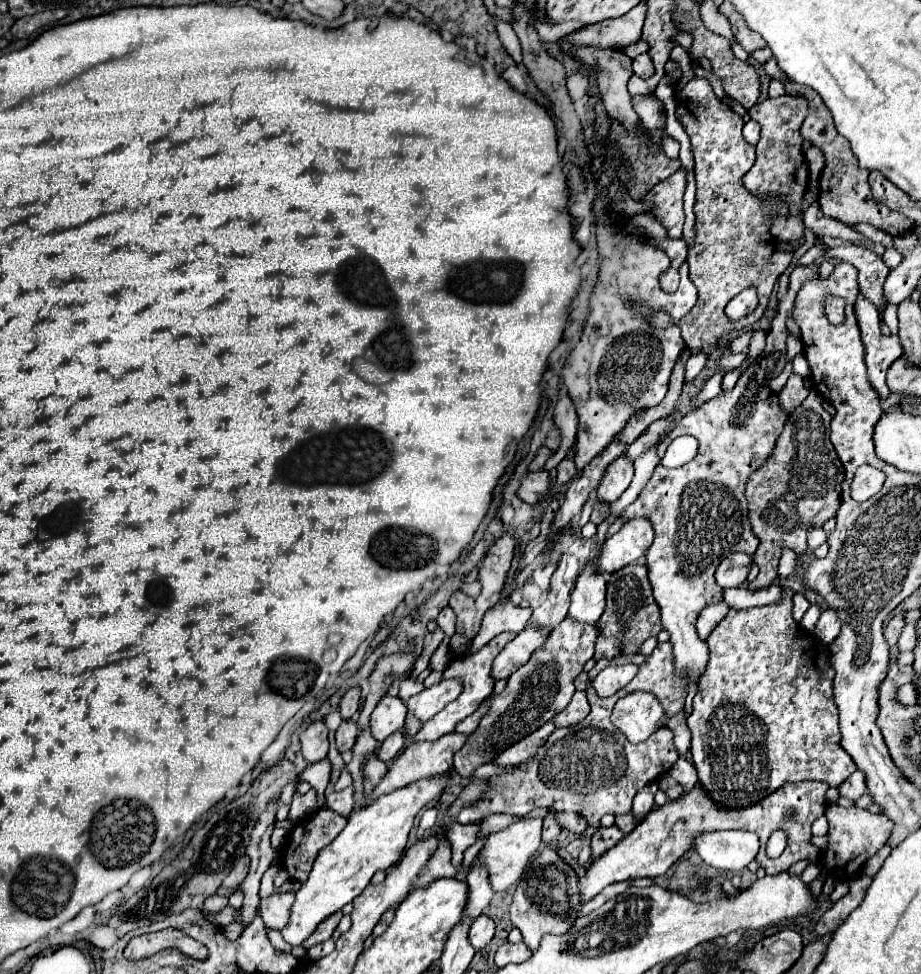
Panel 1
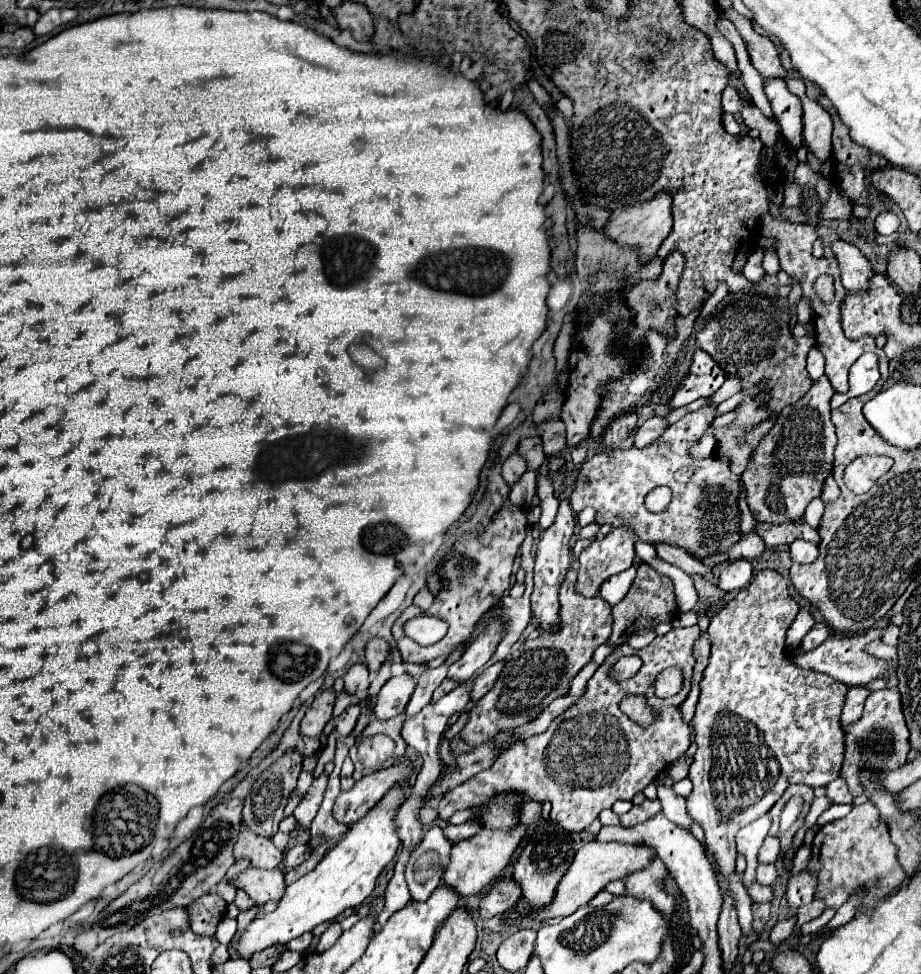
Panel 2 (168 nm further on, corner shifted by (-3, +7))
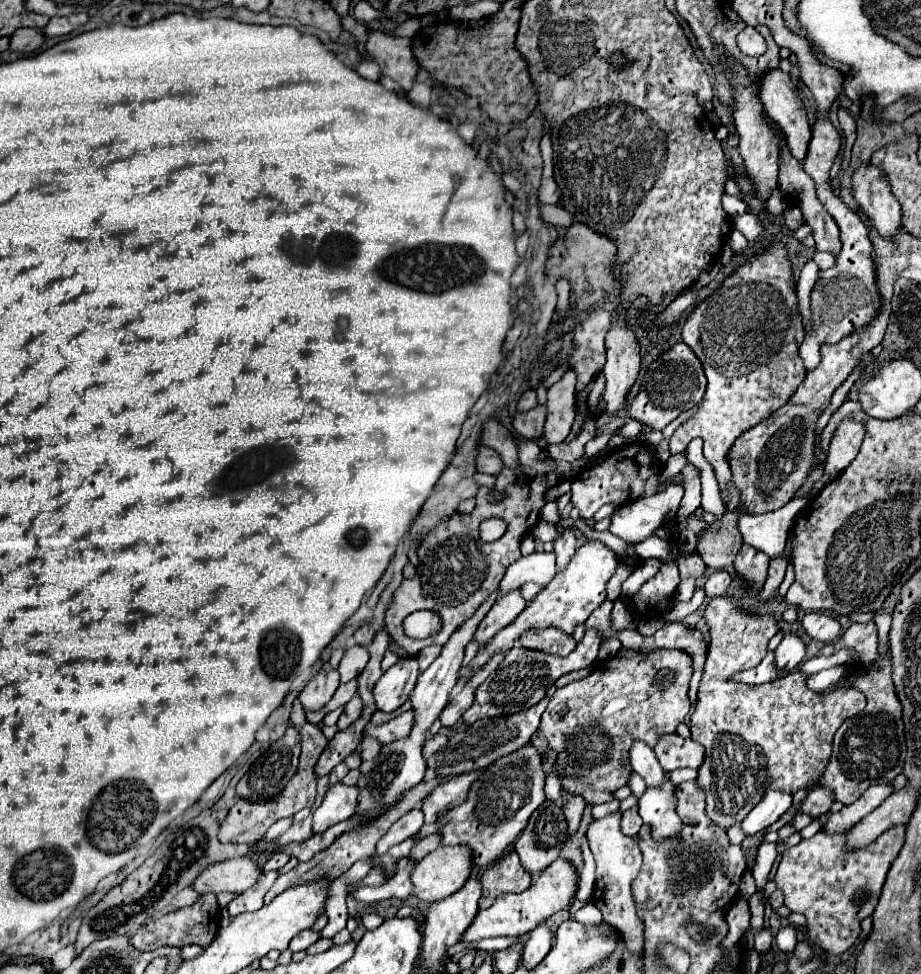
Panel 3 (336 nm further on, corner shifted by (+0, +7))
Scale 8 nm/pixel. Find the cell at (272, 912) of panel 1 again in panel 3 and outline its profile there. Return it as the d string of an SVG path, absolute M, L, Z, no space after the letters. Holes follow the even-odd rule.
M235 857L205 869L205 873L197 877L195 889L199 893L221 893L221 891L245 893L247 889L259 883L261 875L263 869L253 859Z

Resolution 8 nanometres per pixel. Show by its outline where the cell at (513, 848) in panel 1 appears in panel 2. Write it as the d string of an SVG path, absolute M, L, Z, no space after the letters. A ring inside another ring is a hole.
M518 825L512 831L490 831L482 829L474 837L458 841L450 851L450 863L446 865L446 871L440 879L440 885L458 891L460 895L474 895L490 887L492 881L496 881L504 867L508 865L512 853L516 851L518 843L526 835L526 825Z

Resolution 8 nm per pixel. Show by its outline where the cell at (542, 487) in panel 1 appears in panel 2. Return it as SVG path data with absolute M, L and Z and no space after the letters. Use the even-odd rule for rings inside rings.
M512 453L512 455L504 461L504 465L502 465L502 477L504 477L504 481L506 481L508 485L516 483L518 477L520 477L524 471L526 471L526 461L524 461L524 457L520 457L518 453Z

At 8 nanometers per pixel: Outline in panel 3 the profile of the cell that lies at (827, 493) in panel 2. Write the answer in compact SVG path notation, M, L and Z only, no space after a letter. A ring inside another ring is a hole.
M845 419L839 425L839 429L837 429L833 441L831 441L831 449L829 449L829 455L825 459L823 473L829 475L831 479L837 477L839 471L845 469L857 457L863 437L865 437L863 425Z

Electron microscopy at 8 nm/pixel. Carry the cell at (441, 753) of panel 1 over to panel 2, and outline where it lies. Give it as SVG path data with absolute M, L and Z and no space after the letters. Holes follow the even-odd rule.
M402 761L388 769L380 769L372 775L362 777L360 781L354 783L352 789L342 791L336 797L332 807L334 819L344 825L352 825L360 821L372 809L372 805L376 805L386 795L386 791L392 785L402 783L404 779L410 779L412 775L414 775L412 763Z

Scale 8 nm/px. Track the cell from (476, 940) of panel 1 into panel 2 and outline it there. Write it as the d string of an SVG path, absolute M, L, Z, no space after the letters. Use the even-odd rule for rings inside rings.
M500 877L482 897L480 905L478 905L478 913L484 919L490 919L494 915L500 915L504 911L508 911L510 907L514 907L520 899L520 887L514 881L514 877Z

